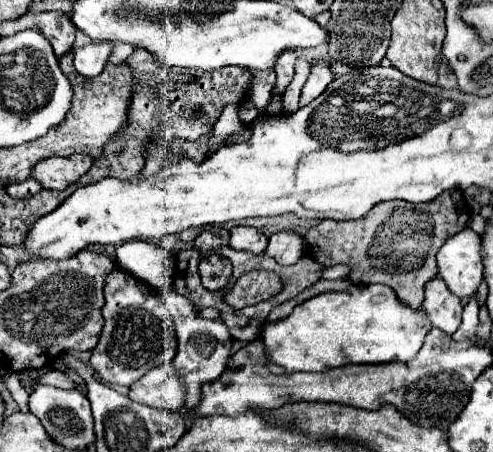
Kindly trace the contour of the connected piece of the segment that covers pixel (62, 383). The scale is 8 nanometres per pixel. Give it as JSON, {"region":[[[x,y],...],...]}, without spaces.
{"region":[[[49,370],[41,376],[35,378],[35,384],[47,384],[47,386],[57,386],[57,388],[63,388],[63,390],[69,390],[69,388],[75,388],[75,384],[69,380],[67,372],[59,372],[59,370]]]}

